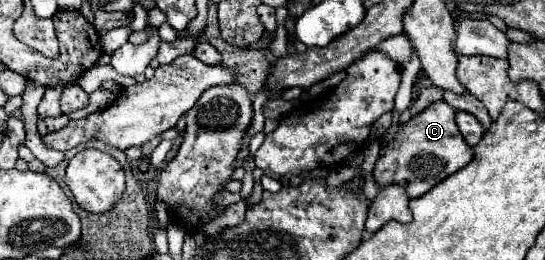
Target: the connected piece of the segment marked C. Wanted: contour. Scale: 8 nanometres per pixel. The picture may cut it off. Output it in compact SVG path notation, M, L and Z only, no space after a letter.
M442 99L434 101L422 113L412 117L408 123L398 123L398 133L386 143L384 153L374 165L374 179L378 185L402 185L408 197L420 197L438 185L448 175L468 165L474 157L472 147L462 139L456 121L456 111Z

